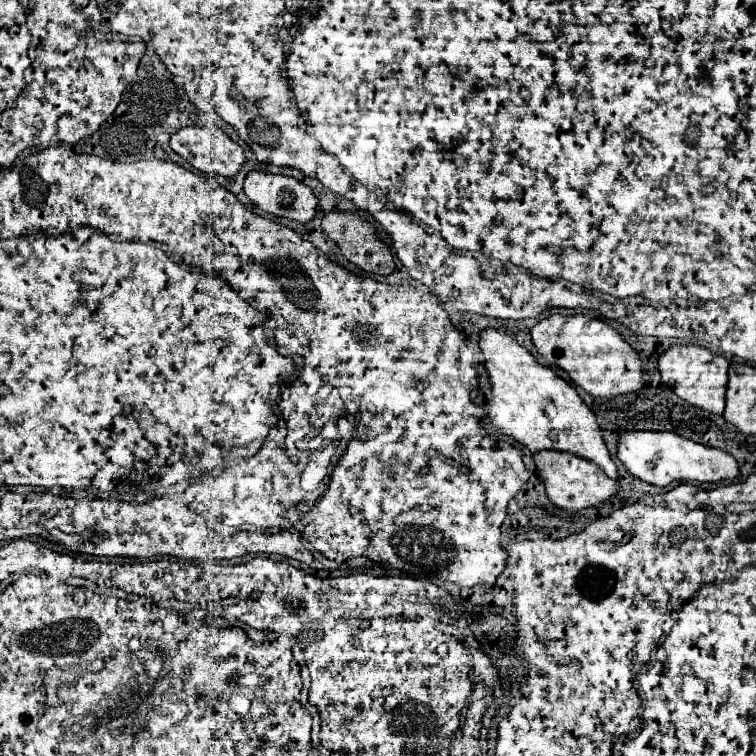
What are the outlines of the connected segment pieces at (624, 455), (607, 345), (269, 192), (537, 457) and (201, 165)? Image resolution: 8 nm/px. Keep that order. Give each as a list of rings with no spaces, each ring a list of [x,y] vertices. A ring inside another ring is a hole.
[[[625,432],[619,440],[619,460],[625,468],[655,486],[667,486],[675,482],[721,482],[739,476],[737,460],[717,448],[709,448],[687,440],[673,432]]]
[[[553,314],[549,318],[539,320],[531,330],[531,340],[537,352],[549,360],[549,364],[559,366],[569,374],[569,378],[581,386],[591,396],[615,398],[631,392],[639,392],[643,388],[643,372],[641,358],[637,352],[599,318],[589,318],[585,314],[563,316]]]
[[[249,172],[245,178],[245,194],[249,196],[249,200],[263,212],[269,212],[277,218],[285,218],[285,220],[293,220],[299,224],[307,224],[315,218],[317,214],[317,198],[311,192],[309,186],[301,184],[295,178],[285,178],[279,174],[265,174],[265,172]]]
[[[541,450],[541,452],[533,454],[533,460],[535,460],[539,476],[543,478],[547,498],[561,510],[577,512],[583,508],[597,508],[601,502],[611,500],[617,492],[619,484],[615,480],[607,478],[603,474],[603,470],[599,466],[595,466],[595,462],[583,460],[575,454],[557,452],[557,450]]]
[[[189,126],[189,128],[181,128],[171,136],[171,148],[175,154],[179,154],[183,160],[187,160],[191,166],[195,166],[201,172],[207,174],[219,174],[219,176],[227,176],[233,178],[239,168],[245,162],[245,154],[243,148],[233,142],[221,128],[217,126]]]

